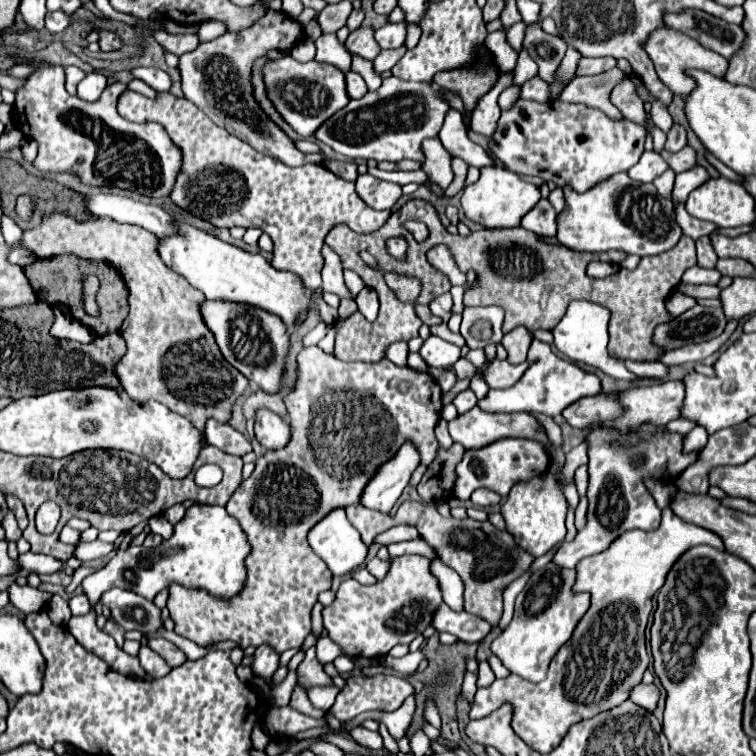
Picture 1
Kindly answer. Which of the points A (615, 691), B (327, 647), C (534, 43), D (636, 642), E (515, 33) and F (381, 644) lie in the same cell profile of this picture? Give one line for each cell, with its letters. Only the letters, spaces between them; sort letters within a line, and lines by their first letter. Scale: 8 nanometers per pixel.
A D
B
C
E
F

